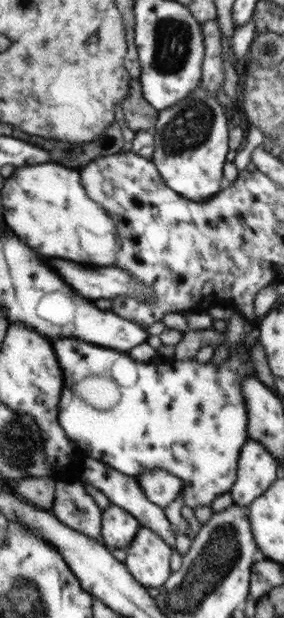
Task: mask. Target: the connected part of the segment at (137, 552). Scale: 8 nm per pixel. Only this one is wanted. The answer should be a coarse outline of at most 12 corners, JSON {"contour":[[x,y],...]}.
{"contour":[[140,527],[126,568],[146,588],[169,578],[172,547]]}

